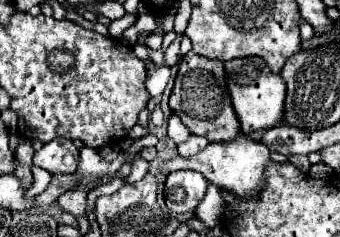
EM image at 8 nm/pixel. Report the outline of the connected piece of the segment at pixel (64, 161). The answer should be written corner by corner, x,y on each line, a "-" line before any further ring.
58,137
46,143
40,151
34,153
34,165
50,173
74,173
78,169
80,157
72,141

